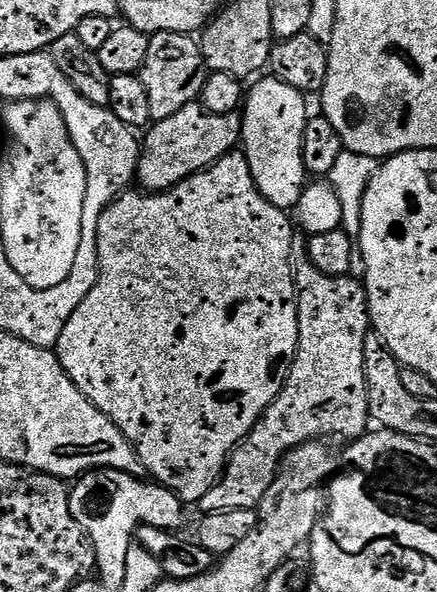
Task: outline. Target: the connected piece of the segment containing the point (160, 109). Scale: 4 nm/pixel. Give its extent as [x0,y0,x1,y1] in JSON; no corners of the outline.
[139,31,207,121]

